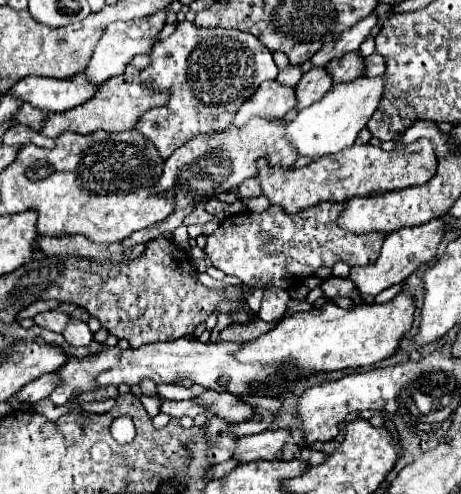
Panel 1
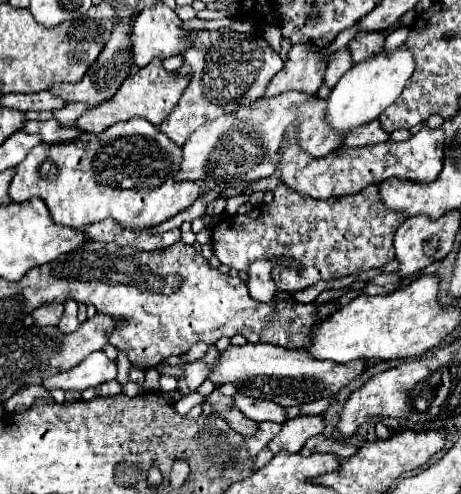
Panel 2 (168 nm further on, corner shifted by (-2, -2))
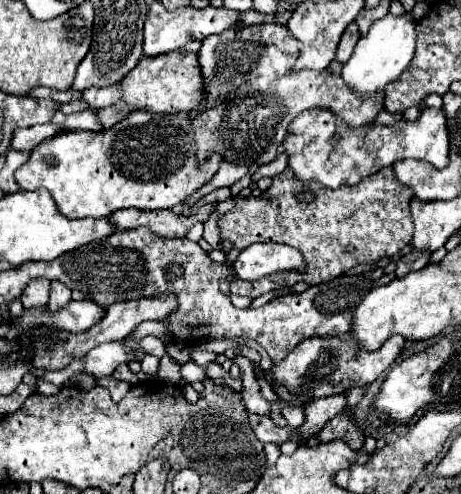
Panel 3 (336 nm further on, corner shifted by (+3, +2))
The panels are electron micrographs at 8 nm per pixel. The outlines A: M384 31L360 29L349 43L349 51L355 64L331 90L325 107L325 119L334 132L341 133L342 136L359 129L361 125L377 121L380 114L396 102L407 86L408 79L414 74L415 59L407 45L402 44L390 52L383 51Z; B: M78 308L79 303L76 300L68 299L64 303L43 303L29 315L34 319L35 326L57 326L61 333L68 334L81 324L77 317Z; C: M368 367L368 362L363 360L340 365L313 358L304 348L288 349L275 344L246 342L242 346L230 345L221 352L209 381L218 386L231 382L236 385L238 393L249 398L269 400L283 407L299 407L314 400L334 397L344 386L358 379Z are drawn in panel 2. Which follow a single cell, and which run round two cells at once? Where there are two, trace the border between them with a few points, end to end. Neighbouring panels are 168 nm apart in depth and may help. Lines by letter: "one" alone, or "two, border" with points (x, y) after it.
A: two, border (382, 51), (379, 50), (355, 63)
B: two, border (63, 303), (63, 312), (57, 323), (58, 326)
C: one

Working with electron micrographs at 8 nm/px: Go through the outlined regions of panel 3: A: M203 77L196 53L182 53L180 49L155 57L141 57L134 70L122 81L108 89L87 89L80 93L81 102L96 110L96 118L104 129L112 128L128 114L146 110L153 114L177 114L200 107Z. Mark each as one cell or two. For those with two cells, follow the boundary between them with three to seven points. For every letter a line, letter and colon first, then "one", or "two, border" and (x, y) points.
A: two, border (119, 83), (118, 100), (96, 111)

